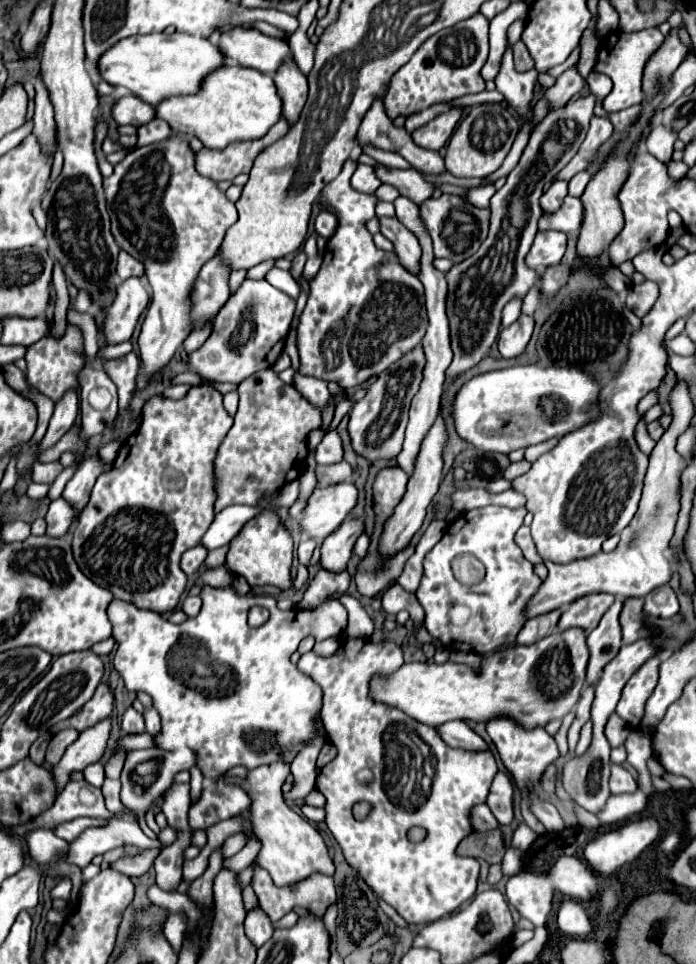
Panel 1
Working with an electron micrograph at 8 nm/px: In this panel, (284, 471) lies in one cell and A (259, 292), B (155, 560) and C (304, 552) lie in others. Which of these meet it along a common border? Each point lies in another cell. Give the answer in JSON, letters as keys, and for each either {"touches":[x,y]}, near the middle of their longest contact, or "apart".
{"A":{"touches":[254,374]},"B":{"touches":[214,465]},"C":"apart"}

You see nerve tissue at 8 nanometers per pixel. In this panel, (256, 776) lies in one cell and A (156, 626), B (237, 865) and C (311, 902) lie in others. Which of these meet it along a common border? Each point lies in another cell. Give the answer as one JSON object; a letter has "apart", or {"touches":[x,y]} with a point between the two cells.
{"A":{"touches":[272,762]},"B":{"touches":[261,845]},"C":{"touches":[291,885]}}

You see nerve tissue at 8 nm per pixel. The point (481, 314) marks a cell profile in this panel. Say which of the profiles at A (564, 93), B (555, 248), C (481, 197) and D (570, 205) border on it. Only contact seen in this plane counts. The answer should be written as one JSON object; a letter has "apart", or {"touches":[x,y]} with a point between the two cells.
{"A":{"touches":[560,106]},"B":{"touches":[529,251]},"C":{"touches":[491,199]},"D":{"touches":[537,222]}}

